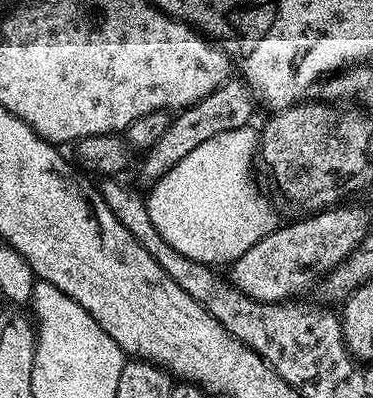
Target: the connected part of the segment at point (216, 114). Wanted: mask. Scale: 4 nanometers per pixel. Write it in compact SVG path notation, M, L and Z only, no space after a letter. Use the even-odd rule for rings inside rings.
M230 78L224 80L214 92L207 94L207 98L195 102L190 108L180 109L170 119L163 138L159 138L159 142L155 142L155 146L151 146L144 153L145 161L141 164L142 182L145 186L156 184L159 178L163 178L163 174L183 162L183 158L187 158L187 154L191 154L195 146L203 146L207 138L215 138L215 134L223 134L227 130L246 127L252 121L249 119L253 116L253 104L255 105L253 89L244 79Z

